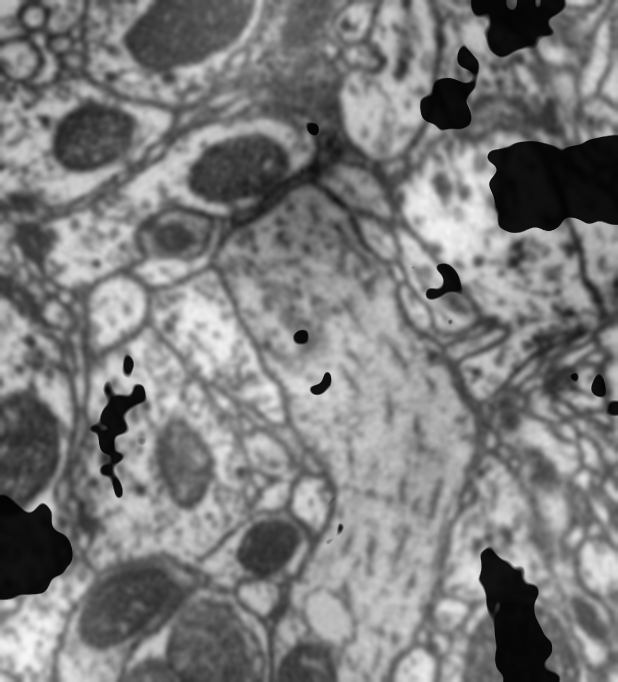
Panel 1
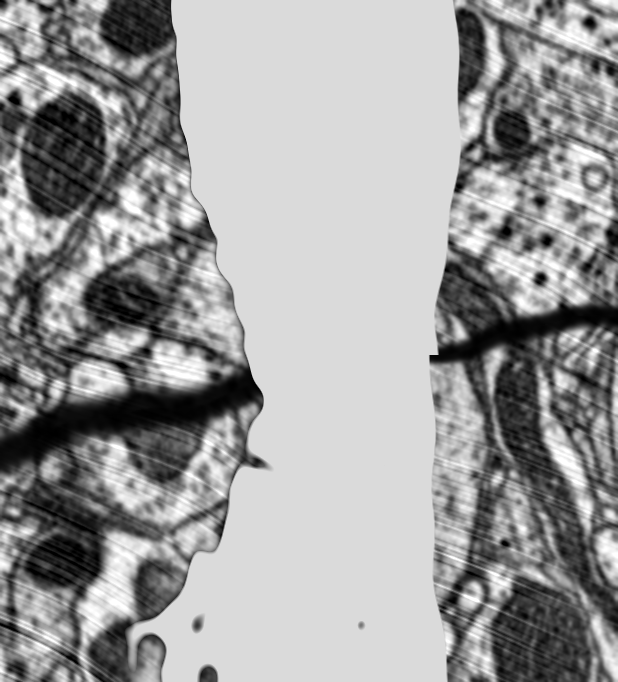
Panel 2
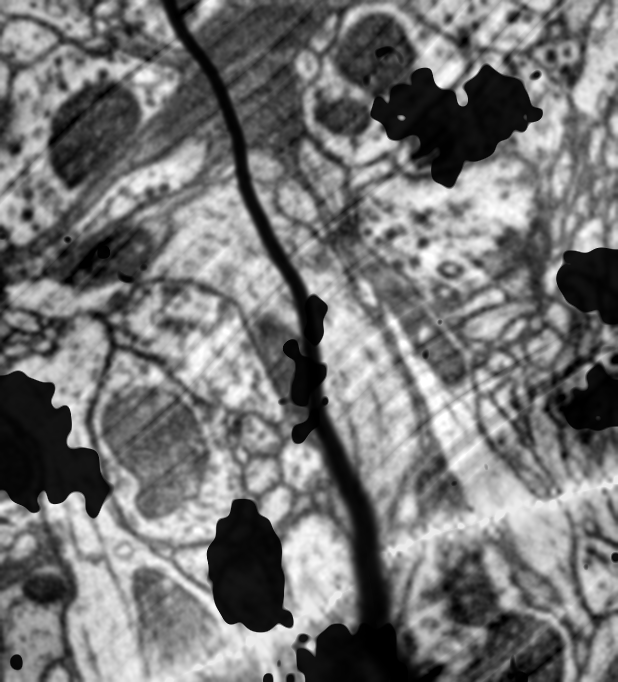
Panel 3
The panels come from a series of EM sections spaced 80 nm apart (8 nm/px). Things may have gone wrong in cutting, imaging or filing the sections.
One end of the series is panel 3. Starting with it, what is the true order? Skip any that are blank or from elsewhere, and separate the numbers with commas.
3, 2, 1

